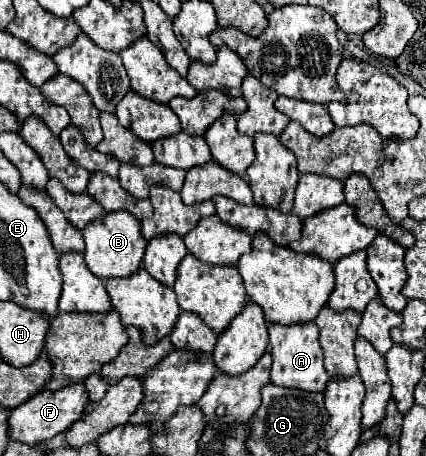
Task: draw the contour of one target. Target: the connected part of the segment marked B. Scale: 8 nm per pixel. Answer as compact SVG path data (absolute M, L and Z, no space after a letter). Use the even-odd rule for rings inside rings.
M113 211L107 213L103 219L95 219L87 225L87 229L83 229L83 237L85 237L85 263L91 269L91 273L95 273L101 279L109 279L109 277L127 277L131 273L135 273L141 267L143 261L143 253L147 247L147 239L141 233L141 223L139 219L135 219L135 215L127 213L127 211Z

